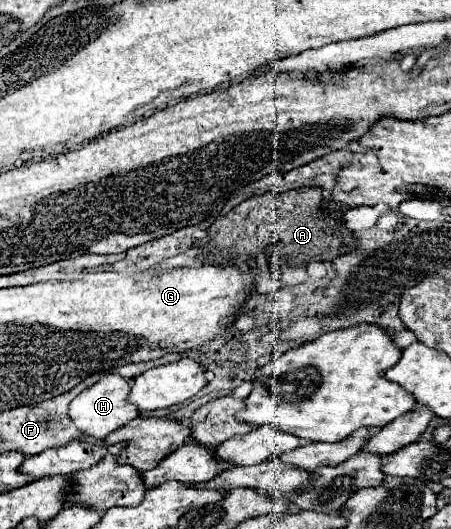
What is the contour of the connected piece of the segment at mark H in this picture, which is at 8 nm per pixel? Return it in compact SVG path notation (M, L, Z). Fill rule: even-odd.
M104 375L98 383L94 383L92 387L88 387L86 391L82 391L80 395L76 395L70 403L70 417L76 423L76 427L96 439L104 439L108 437L112 431L124 427L128 421L132 421L136 415L140 415L140 411L136 409L136 405L132 405L128 399L132 385L130 381L126 381L120 375Z

